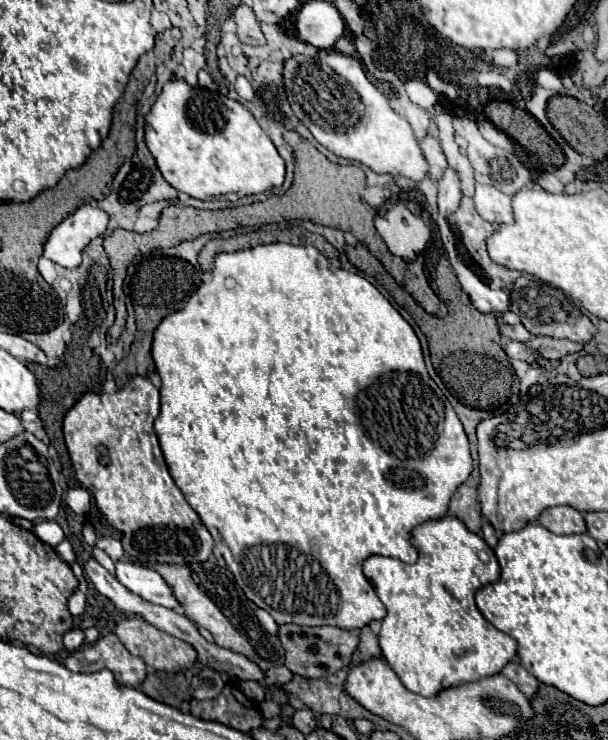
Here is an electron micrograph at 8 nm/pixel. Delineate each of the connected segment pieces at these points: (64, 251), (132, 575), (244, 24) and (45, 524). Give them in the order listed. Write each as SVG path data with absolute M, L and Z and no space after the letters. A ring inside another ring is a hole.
M84 204L50 232L44 244L44 256L64 268L78 268L82 250L90 240L102 236L106 226L108 214L92 204Z
M118 560L116 578L120 580L122 586L126 586L132 594L144 598L146 602L152 602L170 610L182 610L182 604L174 596L172 586L154 568Z
M240 4L234 14L232 14L236 26L238 26L238 38L242 44L250 44L250 46L264 46L266 38L258 26L258 20L252 12L252 8L248 8L246 4Z
M42 520L34 526L34 534L40 536L40 540L44 540L46 544L58 546L64 540L64 532L60 528L60 524L56 520Z

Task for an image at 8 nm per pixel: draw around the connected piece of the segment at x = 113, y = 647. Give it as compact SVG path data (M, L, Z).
M114 632L106 634L104 638L96 640L94 644L84 644L82 648L78 648L76 652L68 654L66 658L62 658L62 664L72 670L72 672L98 672L102 668L108 668L112 670L114 678L118 684L124 684L124 686L132 686L132 688L140 688L144 678L146 678L146 664L144 660L140 660L138 656L132 656L124 644L118 640L118 636Z

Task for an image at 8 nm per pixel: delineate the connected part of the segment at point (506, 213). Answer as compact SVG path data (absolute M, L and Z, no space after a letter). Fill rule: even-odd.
M476 184L476 194L474 194L474 206L478 214L490 222L490 224L512 224L514 214L512 214L512 198L496 192L496 188L486 186L486 184Z

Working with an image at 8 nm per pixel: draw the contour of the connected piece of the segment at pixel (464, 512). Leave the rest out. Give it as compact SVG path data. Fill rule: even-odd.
M462 484L452 500L450 500L450 508L448 508L448 514L450 516L456 516L458 520L464 522L464 526L474 532L474 534L480 534L480 524L482 524L482 516L480 516L480 510L478 510L478 494L476 494L476 488L470 488L466 484Z

